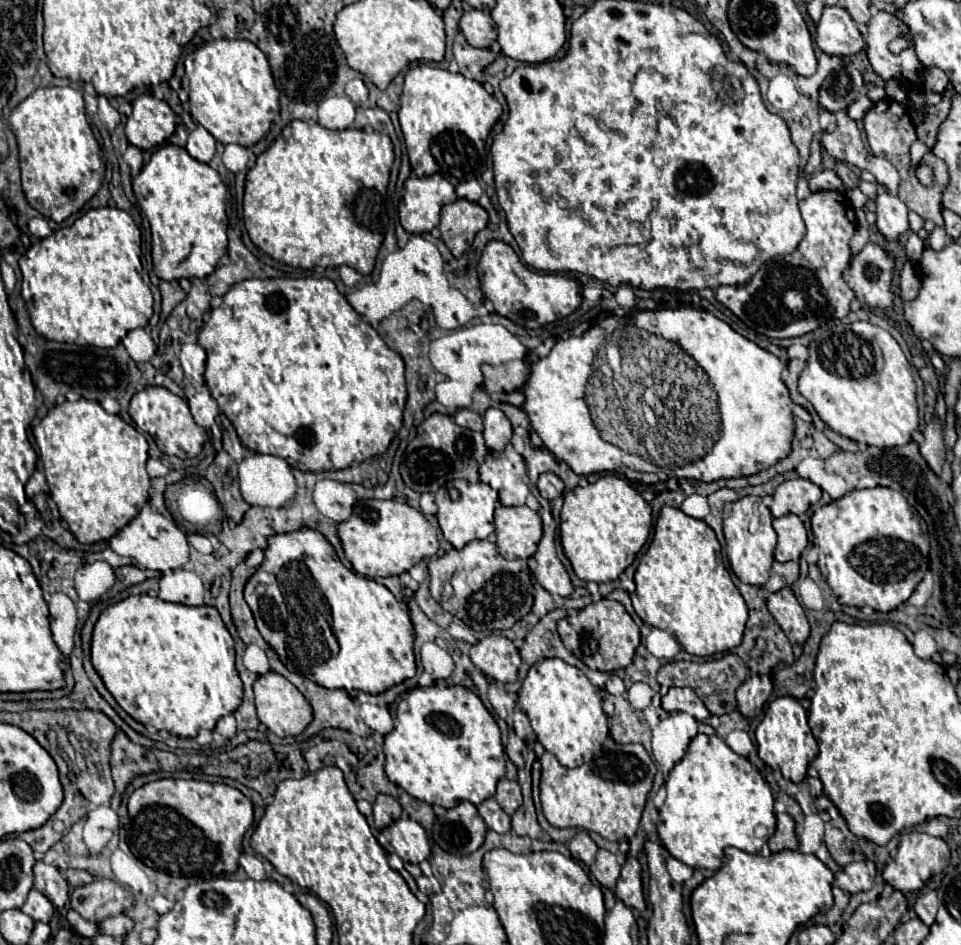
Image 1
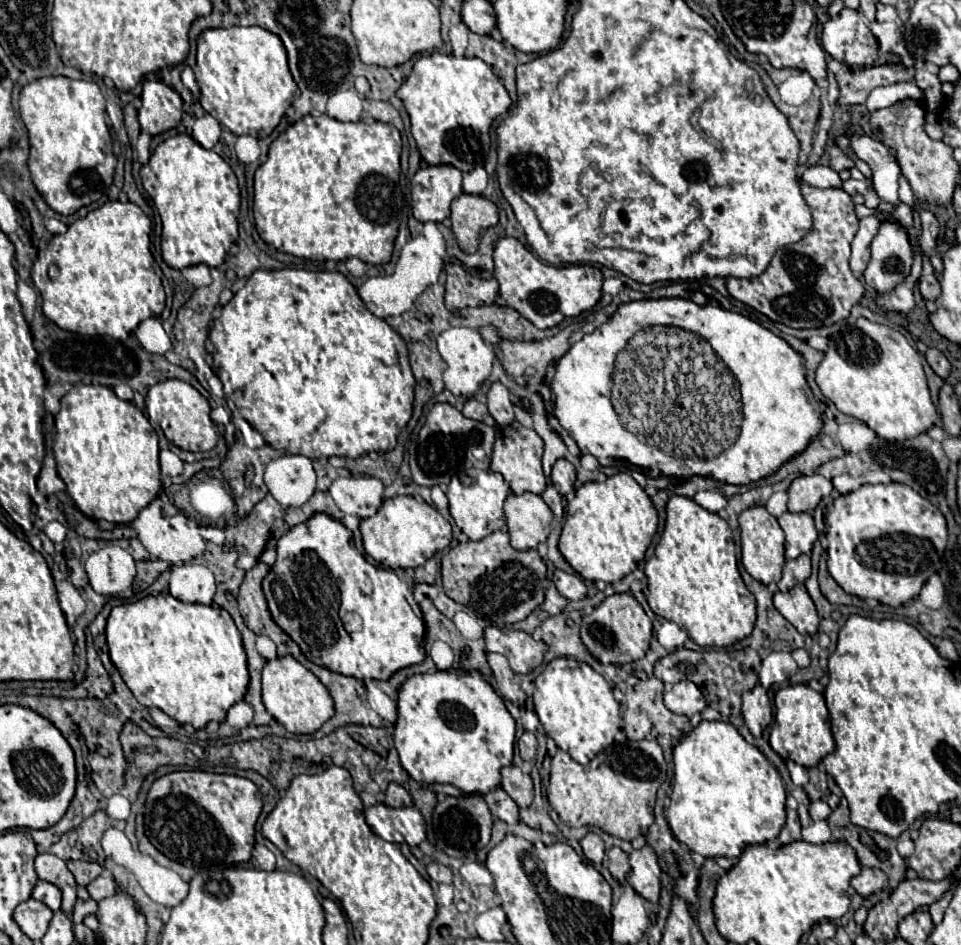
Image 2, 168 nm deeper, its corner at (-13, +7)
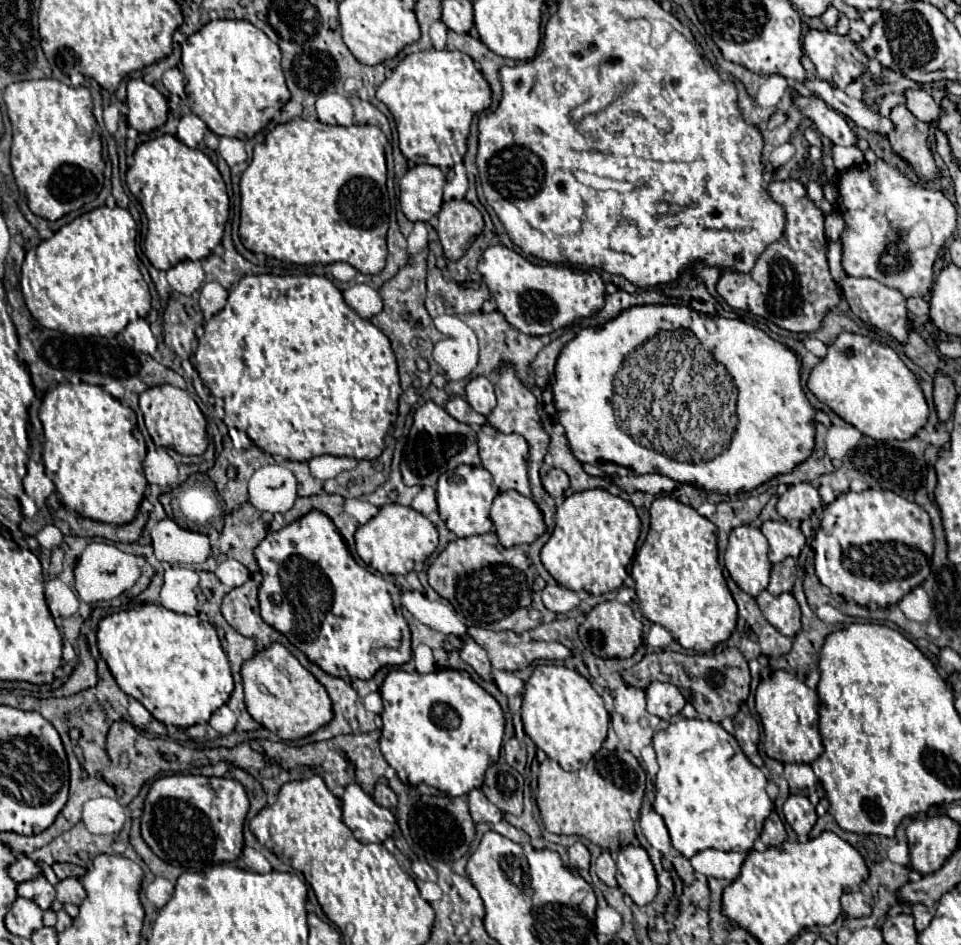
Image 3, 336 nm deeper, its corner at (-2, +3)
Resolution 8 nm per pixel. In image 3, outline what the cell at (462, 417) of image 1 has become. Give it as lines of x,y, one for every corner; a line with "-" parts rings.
450,396
450,400
446,402
446,412
464,424
484,424
486,422
486,418
482,414
474,412
470,408
470,404
460,396

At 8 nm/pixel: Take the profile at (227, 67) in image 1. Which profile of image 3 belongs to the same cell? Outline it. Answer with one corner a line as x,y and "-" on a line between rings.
212,20
204,24
186,42
182,42
182,74
186,80
188,108
218,136
234,136
240,140
252,138
272,120
274,112
290,100
280,58
280,48
248,20

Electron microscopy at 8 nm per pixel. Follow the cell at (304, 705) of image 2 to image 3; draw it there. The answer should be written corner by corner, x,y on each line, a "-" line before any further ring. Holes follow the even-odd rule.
274,642
266,650
258,652
254,658
242,664
242,682
244,682
244,702
248,714
274,732
281,741
297,741
318,728
324,728
332,718
332,702
326,688
298,662
298,658
280,642
-
258,684
268,688
268,694
258,690

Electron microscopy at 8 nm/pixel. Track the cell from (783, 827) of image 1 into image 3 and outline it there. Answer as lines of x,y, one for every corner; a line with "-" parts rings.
772,812
772,814
768,816
768,820
764,822
760,840
762,840
766,846
780,846
780,844
786,840
784,824
782,824
782,820
780,820
780,816
778,816
776,812

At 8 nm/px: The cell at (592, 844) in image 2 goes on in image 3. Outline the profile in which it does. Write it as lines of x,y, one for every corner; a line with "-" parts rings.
576,842
574,846
570,846
568,854
570,854
570,866
572,868
588,870
588,866
590,866
590,852
586,850
586,846
582,842

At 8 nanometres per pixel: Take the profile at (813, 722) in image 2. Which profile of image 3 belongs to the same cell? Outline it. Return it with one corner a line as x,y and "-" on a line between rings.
776,670
756,688
756,712
764,728
764,752
778,762
814,762
822,754
818,732
818,694
796,676

